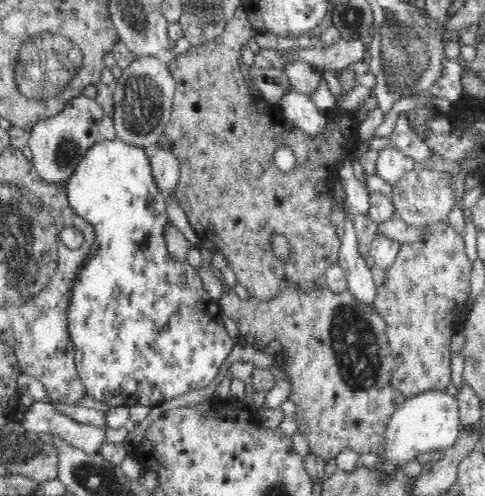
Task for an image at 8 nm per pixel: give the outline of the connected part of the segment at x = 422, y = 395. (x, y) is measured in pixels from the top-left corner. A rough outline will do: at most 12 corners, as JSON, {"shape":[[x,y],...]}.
{"shape":[[444,388],[409,397],[387,424],[378,469],[444,450],[462,426]]}

